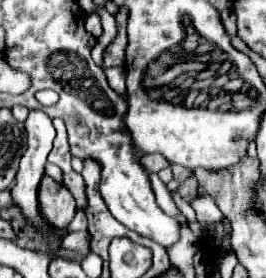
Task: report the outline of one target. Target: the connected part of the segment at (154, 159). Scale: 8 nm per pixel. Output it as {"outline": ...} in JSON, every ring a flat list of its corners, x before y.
{"outline":[[143,154,141,164,145,166,147,172,159,172,159,170,169,166,167,160,163,160,163,156,159,156,159,154]]}

